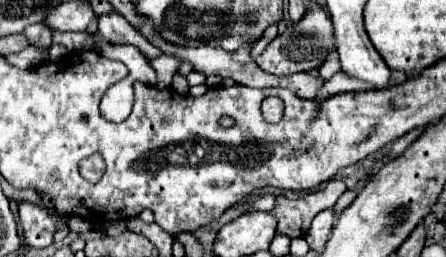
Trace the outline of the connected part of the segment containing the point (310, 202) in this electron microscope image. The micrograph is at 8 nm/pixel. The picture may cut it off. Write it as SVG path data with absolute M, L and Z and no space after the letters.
M333 179L323 189L309 193L301 199L287 199L279 195L271 209L271 215L277 219L277 233L287 235L291 239L303 237L309 231L313 217L323 209L331 209L345 191L345 183Z

